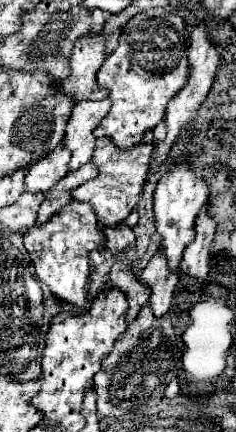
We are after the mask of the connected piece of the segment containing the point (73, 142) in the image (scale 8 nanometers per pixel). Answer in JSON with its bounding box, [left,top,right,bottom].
[62,98,110,170]

